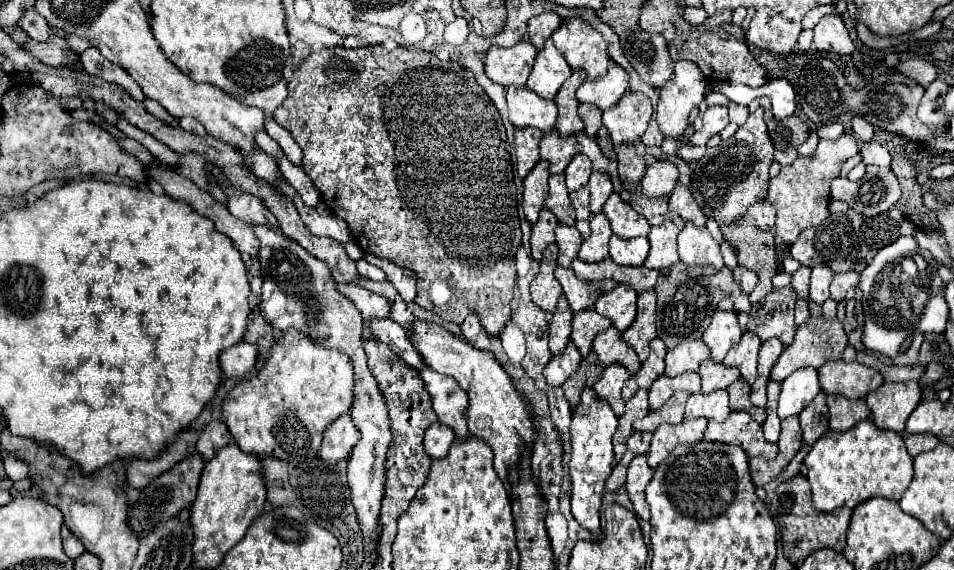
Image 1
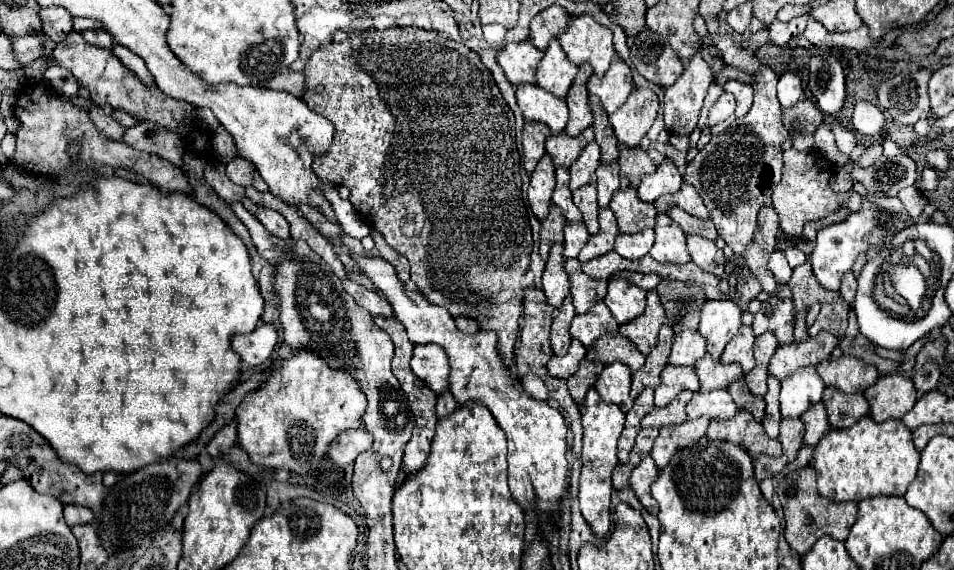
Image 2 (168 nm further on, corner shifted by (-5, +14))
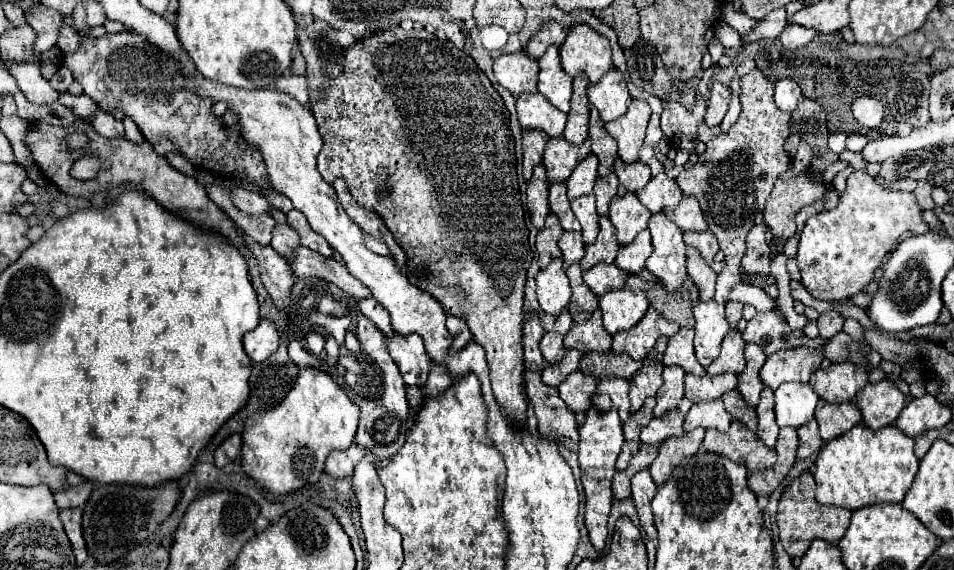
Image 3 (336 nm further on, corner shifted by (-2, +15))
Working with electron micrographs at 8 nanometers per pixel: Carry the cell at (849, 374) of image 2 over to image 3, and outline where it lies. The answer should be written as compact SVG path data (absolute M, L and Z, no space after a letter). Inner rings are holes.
M851 362L831 364L827 370L817 370L811 374L809 384L829 404L841 404L855 398L855 394L867 386L869 378L865 368Z

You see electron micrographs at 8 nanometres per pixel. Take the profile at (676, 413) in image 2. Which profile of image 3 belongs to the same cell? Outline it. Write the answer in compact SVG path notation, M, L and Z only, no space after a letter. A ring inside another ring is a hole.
M683 398L679 402L679 408L667 412L667 416L663 416L663 418L653 418L651 424L647 428L643 428L641 442L651 444L651 446L659 446L663 440L681 438L683 436L683 420L685 420L685 414L689 412L691 404L693 402Z

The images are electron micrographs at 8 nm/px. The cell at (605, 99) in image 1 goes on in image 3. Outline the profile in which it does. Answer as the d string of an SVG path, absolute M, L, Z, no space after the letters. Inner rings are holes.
M611 68L611 72L607 72L599 80L599 84L587 88L587 98L599 110L599 118L603 122L621 118L623 112L627 112L627 106L631 102L623 74L615 68Z

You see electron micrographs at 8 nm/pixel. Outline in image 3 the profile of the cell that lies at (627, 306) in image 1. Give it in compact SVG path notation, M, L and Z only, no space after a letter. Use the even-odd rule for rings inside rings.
M629 276L627 284L621 290L607 292L599 300L603 312L603 326L613 336L621 330L633 328L649 308L647 292L651 290L653 280L641 280L639 276Z

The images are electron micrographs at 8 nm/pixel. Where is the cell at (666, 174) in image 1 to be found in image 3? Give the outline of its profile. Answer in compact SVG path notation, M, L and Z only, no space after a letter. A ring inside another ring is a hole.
M661 172L659 176L653 176L645 188L637 192L637 198L643 202L643 206L647 206L651 214L659 214L665 208L677 208L683 194L679 192L677 182L671 180L665 172Z

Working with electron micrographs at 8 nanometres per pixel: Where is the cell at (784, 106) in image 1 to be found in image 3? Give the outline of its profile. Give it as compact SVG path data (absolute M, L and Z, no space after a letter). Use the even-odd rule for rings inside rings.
M779 80L775 84L775 106L781 110L781 112L793 112L797 108L797 104L801 102L803 94L801 94L801 88L797 82L793 80Z

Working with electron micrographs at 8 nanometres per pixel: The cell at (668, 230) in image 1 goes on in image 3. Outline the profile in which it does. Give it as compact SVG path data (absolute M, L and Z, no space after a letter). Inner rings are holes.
M665 214L651 216L649 232L653 240L653 254L647 258L647 270L659 278L667 292L679 290L685 278L685 252L683 236Z

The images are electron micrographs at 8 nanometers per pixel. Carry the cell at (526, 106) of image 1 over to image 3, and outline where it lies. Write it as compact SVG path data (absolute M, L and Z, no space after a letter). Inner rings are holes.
M527 94L517 98L517 116L525 130L543 130L551 138L563 136L565 128L565 112L557 110L549 100L541 94Z

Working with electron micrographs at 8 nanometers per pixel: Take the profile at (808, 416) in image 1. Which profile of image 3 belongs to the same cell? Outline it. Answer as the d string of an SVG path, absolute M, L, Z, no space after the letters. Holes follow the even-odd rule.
M811 420L809 424L805 424L803 428L797 430L799 434L799 448L797 448L797 460L807 460L811 458L815 452L821 450L823 440L819 436L819 428L817 422Z

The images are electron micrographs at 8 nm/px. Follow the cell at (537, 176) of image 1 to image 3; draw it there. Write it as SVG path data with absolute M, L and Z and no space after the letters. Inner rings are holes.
M539 164L539 168L533 170L533 176L527 186L527 208L531 212L531 222L535 228L543 228L543 222L549 214L549 182L545 176L545 168Z

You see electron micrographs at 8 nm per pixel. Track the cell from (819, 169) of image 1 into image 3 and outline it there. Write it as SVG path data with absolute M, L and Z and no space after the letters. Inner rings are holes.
M789 168L773 186L767 198L763 218L773 236L791 238L795 234L793 216L807 204L825 196L825 186L811 180L809 174L793 174Z

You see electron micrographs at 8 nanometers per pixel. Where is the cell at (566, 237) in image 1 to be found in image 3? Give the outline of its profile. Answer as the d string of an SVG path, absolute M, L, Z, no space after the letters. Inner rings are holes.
M563 232L559 238L559 248L563 252L563 266L569 268L573 262L579 262L585 254L581 232Z

